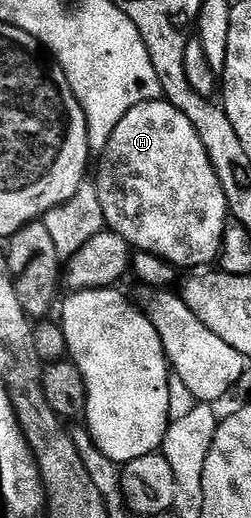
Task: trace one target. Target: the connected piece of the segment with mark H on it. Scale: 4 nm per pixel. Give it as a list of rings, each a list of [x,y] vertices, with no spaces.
[[[151,101],[132,108],[108,140],[106,175],[114,179],[114,196],[108,203],[122,222],[120,232],[131,248],[156,254],[174,267],[206,269],[219,262],[228,220],[230,202],[209,149],[192,120],[165,101]]]

